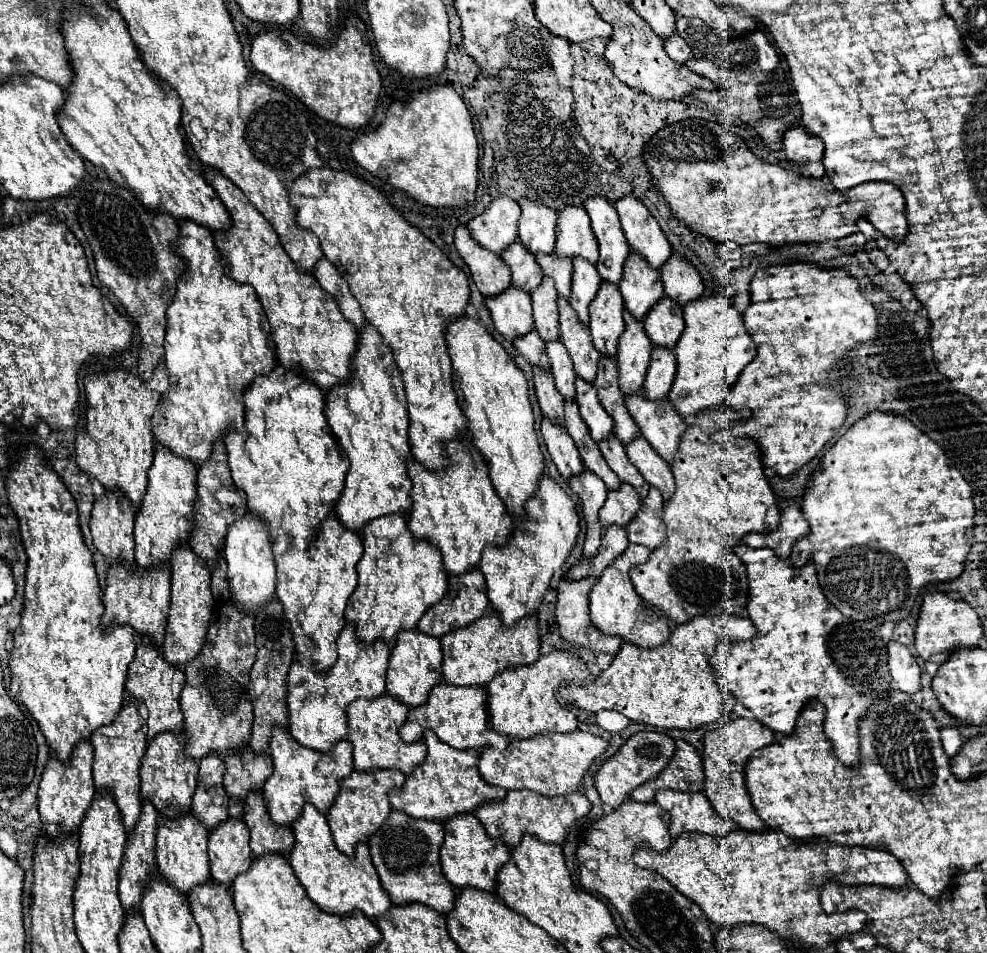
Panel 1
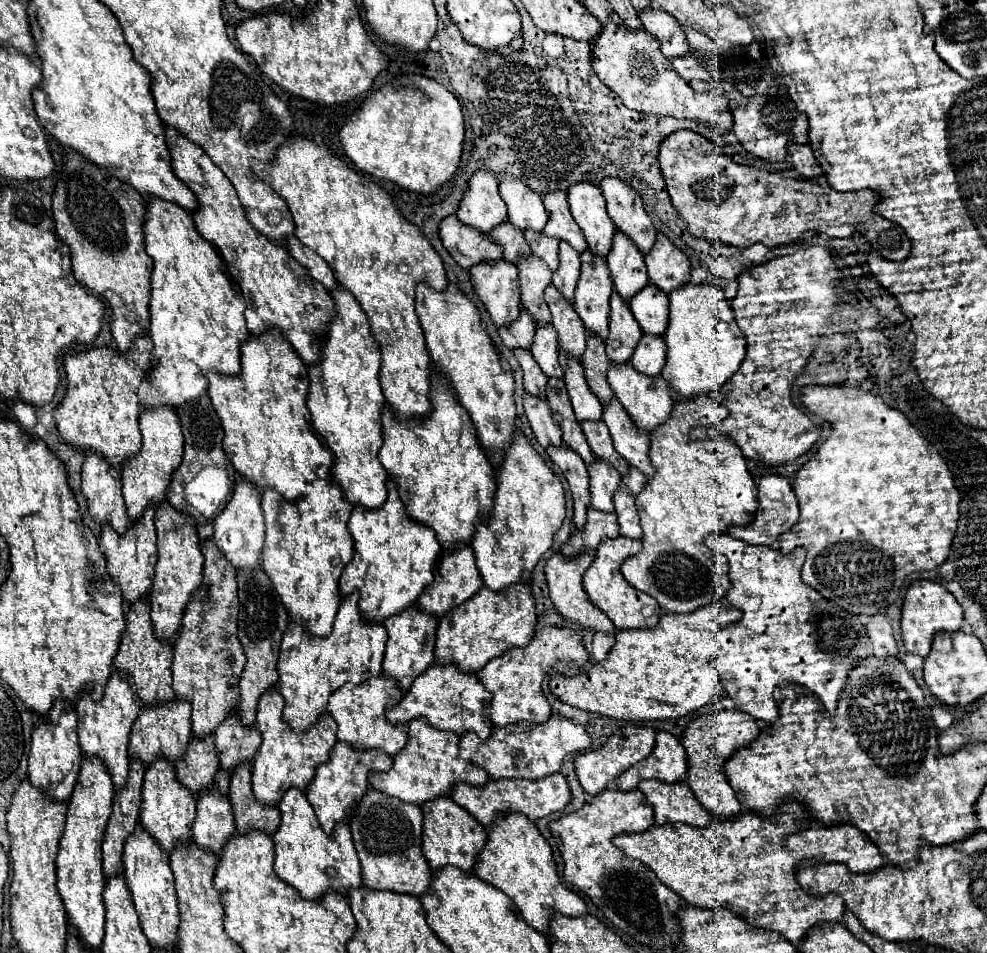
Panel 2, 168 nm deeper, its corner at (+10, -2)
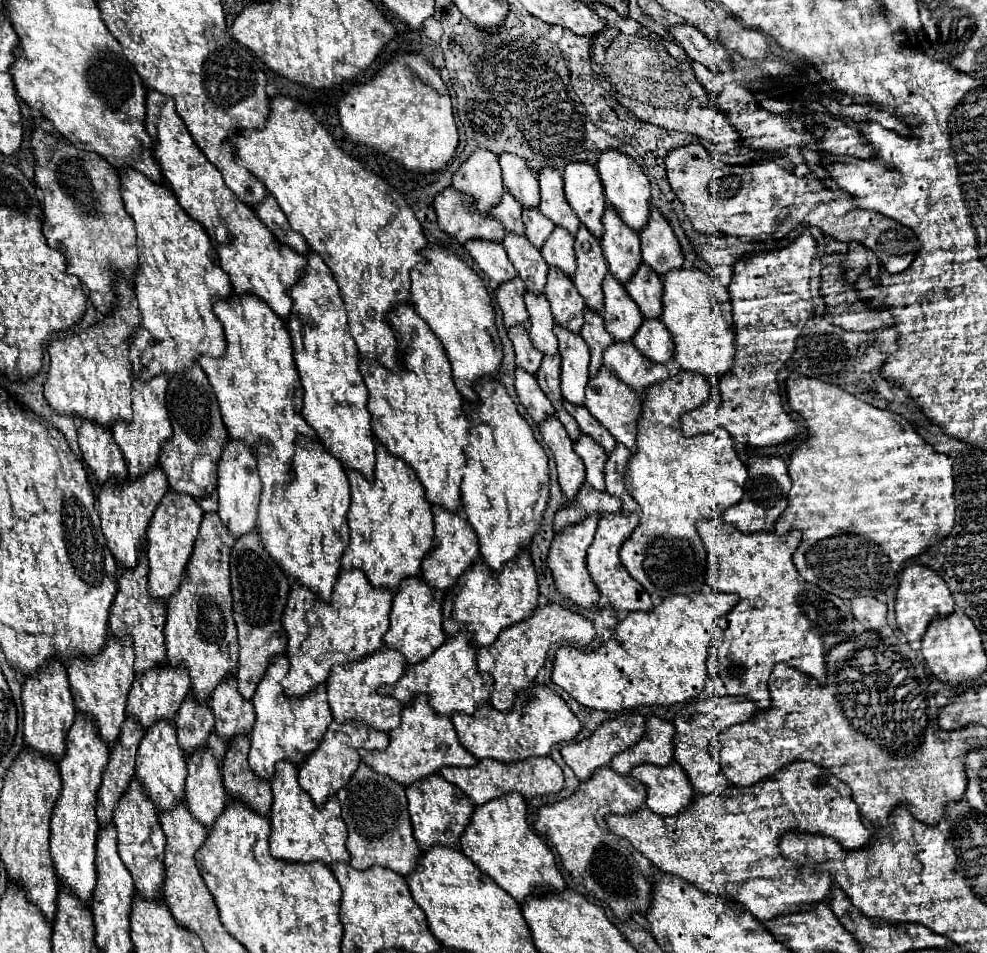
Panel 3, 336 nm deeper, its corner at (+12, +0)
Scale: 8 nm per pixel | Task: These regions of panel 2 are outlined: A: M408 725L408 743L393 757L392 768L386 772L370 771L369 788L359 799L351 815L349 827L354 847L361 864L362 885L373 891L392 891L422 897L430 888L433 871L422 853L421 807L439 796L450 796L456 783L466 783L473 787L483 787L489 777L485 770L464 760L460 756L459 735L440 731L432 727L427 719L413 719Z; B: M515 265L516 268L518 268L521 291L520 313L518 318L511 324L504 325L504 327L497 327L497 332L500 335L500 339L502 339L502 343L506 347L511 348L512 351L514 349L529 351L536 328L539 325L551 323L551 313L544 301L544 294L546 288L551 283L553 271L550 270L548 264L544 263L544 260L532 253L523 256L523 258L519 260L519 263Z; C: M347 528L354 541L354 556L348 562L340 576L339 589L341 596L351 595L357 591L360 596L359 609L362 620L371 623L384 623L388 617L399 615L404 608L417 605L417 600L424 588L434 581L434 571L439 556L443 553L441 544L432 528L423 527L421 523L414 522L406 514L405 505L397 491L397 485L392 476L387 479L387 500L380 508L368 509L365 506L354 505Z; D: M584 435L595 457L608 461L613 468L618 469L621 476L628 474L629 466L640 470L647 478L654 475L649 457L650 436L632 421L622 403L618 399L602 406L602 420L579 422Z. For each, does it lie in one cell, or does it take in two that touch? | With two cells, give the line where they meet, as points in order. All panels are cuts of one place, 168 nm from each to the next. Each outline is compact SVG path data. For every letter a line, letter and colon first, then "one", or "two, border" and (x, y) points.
A: two, border (369, 786), (386, 794), (393, 795), (403, 802), (415, 803), (420, 807)
B: two, border (521, 307), (531, 316), (538, 325)
C: one
D: two, border (600, 421), (609, 431), (615, 451), (629, 465)

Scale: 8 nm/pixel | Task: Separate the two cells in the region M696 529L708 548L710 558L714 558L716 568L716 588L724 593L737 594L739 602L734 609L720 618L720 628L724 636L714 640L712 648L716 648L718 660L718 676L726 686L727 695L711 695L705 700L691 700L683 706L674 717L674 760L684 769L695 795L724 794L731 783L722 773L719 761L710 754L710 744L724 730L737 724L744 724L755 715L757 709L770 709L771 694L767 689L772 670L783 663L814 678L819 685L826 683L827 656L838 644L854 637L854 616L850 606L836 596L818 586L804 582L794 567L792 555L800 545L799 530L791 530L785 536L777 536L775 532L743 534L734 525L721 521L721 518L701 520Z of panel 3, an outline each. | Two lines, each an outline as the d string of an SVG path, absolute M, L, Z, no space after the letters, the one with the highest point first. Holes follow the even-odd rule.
M721 518L701 520L696 523L696 529L705 548L708 548L710 558L714 558L716 588L739 597L736 607L720 618L720 628L724 630L724 636L720 640L714 640L712 644L712 648L716 648L718 676L726 686L727 695L751 700L760 711L769 710L771 694L767 689L767 682L772 670L780 663L800 670L814 678L819 685L826 683L827 656L835 646L854 637L854 616L844 600L804 582L799 576L792 555L800 545L800 531L791 530L785 536L777 536L773 531L743 534L734 525L721 521Z
M711 695L705 700L691 700L674 717L674 760L684 769L695 795L724 794L731 783L722 773L719 761L710 754L710 744L724 730L737 724L744 724L755 715L756 705L751 700L730 695Z

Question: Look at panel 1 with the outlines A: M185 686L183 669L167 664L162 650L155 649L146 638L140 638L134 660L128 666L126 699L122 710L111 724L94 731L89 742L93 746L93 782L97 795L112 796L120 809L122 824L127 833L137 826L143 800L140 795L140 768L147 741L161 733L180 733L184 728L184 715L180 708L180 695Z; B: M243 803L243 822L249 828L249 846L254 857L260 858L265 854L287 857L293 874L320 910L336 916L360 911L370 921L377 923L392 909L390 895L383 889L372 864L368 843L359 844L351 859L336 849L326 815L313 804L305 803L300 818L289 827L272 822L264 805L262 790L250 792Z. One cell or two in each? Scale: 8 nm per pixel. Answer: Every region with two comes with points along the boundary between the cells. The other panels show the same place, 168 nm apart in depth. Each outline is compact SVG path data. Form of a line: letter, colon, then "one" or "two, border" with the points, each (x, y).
A: two, border (126, 698), (135, 698), (145, 706), (147, 710), (147, 740)
B: two, border (291, 826), (294, 843), (289, 851), (288, 858)

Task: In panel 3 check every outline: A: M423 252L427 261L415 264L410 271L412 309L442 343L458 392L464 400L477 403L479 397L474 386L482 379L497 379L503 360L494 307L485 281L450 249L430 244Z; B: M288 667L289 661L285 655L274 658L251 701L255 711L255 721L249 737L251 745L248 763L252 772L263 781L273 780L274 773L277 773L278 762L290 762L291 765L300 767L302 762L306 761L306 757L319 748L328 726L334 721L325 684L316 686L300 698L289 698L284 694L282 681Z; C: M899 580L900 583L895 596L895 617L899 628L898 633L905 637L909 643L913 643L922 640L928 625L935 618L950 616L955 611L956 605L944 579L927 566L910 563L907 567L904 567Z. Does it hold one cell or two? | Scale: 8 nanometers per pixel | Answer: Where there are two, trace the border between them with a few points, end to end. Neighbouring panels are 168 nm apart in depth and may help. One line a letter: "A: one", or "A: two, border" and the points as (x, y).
A: one
B: one
C: one

